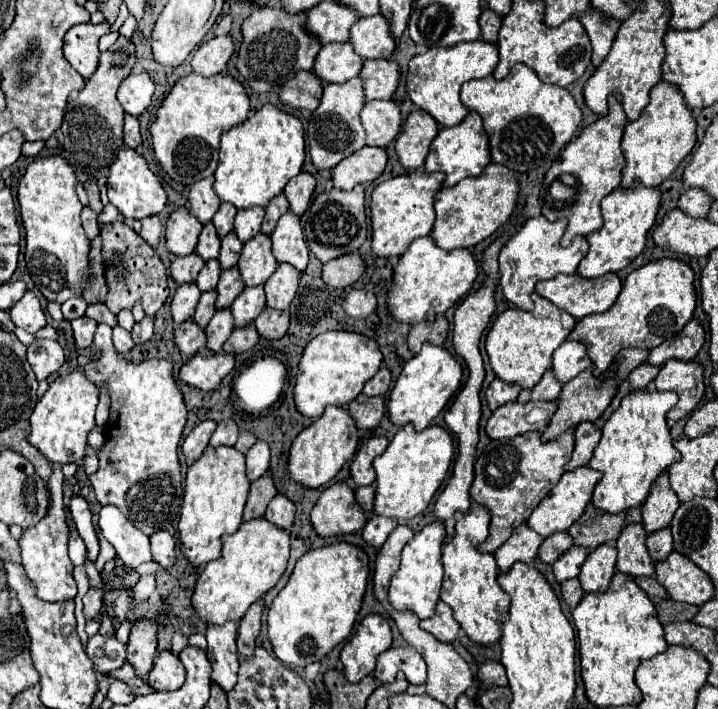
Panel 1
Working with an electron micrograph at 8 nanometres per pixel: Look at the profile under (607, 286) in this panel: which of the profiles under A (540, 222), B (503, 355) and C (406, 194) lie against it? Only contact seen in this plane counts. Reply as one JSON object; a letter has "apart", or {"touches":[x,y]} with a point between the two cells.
{"A":{"touches":[553,276]},"B":{"touches":[555,305]},"C":"apart"}

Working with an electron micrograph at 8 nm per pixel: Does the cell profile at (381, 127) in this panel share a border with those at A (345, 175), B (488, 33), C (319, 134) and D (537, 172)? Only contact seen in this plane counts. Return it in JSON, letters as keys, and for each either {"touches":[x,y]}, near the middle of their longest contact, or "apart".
{"A":{"touches":[375,145]},"B":"apart","C":{"touches":[362,124]},"D":"apart"}

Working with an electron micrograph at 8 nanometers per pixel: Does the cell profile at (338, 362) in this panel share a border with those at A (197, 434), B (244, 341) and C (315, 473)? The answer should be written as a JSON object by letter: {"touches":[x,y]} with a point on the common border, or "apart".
{"A":"apart","B":"apart","C":{"touches":[326,406]}}

